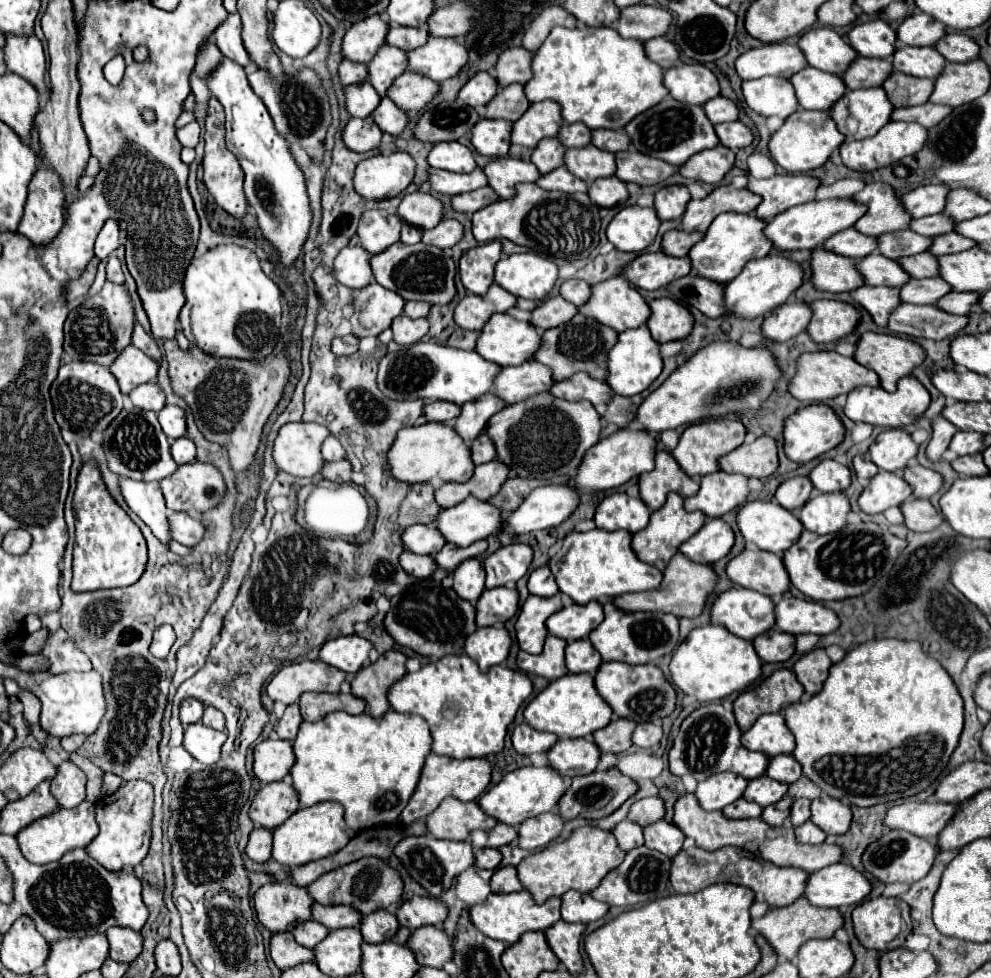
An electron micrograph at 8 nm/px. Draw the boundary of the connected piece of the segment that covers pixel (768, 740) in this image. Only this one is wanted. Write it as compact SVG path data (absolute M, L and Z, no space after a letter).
M762 714L750 730L742 734L742 744L748 750L764 752L766 756L792 754L794 734L786 726L782 714Z

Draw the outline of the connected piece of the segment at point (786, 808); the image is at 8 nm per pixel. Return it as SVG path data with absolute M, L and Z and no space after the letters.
M788 794L782 798L782 800L778 800L776 804L772 804L772 806L766 806L764 810L762 810L762 820L766 822L766 824L770 824L770 826L780 826L780 824L784 824L784 820L790 816L790 804L794 802L794 798L790 798Z

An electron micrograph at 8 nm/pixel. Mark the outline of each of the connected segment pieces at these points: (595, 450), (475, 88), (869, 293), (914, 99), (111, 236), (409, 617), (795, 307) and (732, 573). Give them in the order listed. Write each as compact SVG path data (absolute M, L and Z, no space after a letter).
M618 430L612 436L600 440L596 446L592 446L584 458L582 464L572 478L572 488L578 492L588 490L588 492L600 492L600 490L610 490L616 486L622 486L634 476L640 476L642 472L654 470L654 444L656 440L642 430Z
M478 72L478 76L472 76L458 92L458 98L466 102L468 106L484 106L492 100L492 96L498 92L496 80L488 72Z
M860 286L850 292L852 300L870 312L872 320L884 328L890 312L898 306L898 290L888 286Z
M892 72L884 80L882 88L886 90L892 106L902 108L902 106L924 104L930 98L930 92L934 90L934 82L926 80L926 78L916 78L916 76Z
M108 220L98 238L96 238L96 258L98 260L106 260L112 252L116 252L120 246L120 230L118 230L118 222L116 220Z
M426 578L416 580L404 592L390 600L392 608L384 618L386 632L400 644L408 646L422 656L448 656L462 654L464 640L476 630L474 624L474 606L462 600L452 588L444 588L440 582Z
M806 302L782 304L782 308L776 308L772 316L764 318L762 336L772 342L788 342L806 330L810 318L812 310Z
M748 544L726 564L726 574L736 586L756 590L764 596L784 594L790 586L782 558L774 552L760 550L754 544Z

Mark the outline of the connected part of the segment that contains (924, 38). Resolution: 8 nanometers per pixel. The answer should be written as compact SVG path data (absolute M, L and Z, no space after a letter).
M914 14L904 18L896 34L908 46L934 46L944 36L944 26L928 14Z

